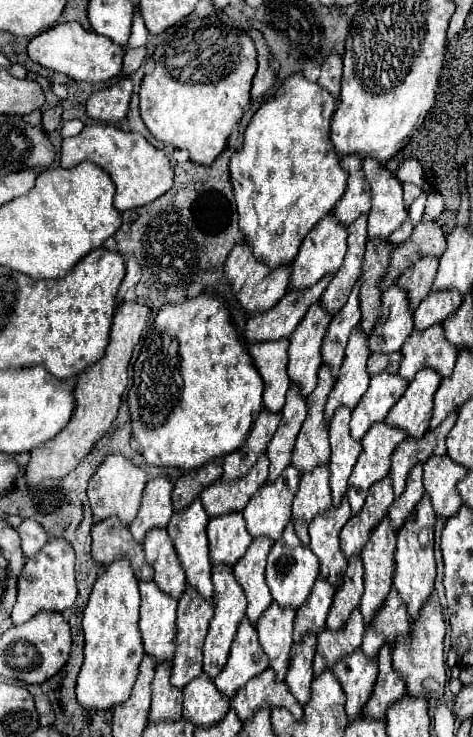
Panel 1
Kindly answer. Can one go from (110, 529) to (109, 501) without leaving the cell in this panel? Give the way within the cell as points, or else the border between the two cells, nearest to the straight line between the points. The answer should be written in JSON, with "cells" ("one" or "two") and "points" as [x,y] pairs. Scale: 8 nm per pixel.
{"cells":"two","points":[[95,524],[105,521],[107,518],[110,517],[117,517],[121,521],[122,525],[125,525],[127,528],[129,528]]}

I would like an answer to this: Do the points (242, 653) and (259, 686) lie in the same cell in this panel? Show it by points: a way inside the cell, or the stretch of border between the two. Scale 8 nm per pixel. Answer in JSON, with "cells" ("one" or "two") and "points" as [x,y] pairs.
{"cells":"two","points":[[230,703],[235,694],[248,681],[263,673],[269,666]]}

